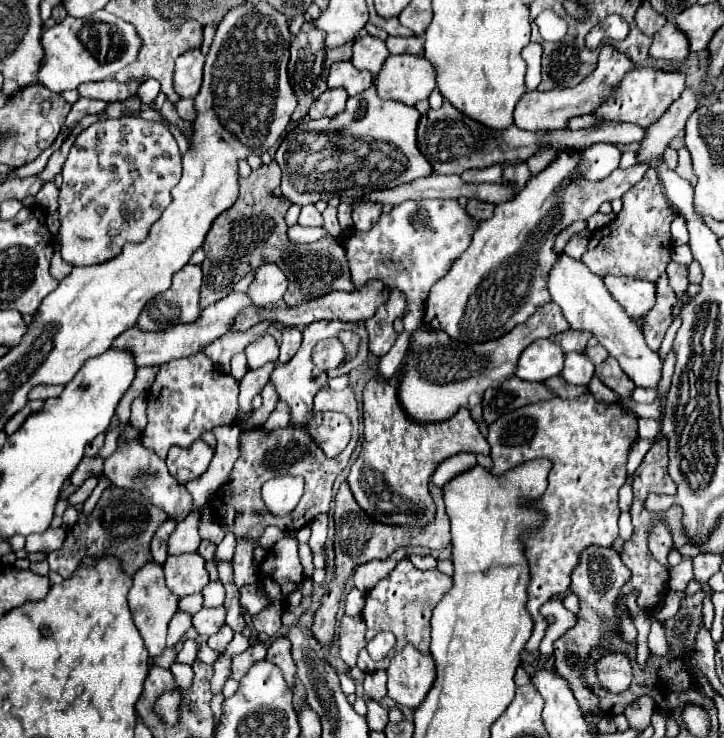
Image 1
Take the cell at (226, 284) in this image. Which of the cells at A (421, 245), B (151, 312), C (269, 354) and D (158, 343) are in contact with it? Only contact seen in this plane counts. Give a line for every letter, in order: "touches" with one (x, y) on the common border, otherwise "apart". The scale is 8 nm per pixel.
A: touches (346, 258)
B: touches (200, 287)
C: apart
D: touches (218, 300)

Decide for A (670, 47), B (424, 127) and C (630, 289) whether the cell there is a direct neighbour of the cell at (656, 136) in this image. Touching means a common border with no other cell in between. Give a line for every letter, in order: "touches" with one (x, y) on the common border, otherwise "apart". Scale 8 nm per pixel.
A: apart
B: touches (643, 137)
C: apart

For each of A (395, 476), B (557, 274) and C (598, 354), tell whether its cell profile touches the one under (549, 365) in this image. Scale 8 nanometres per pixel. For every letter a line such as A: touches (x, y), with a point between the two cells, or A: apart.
A: apart
B: apart
C: apart

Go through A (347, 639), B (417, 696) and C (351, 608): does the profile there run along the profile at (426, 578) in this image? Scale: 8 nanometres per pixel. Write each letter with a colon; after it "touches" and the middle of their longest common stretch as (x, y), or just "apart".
A: touches (365, 627)
B: touches (402, 648)
C: touches (363, 605)

